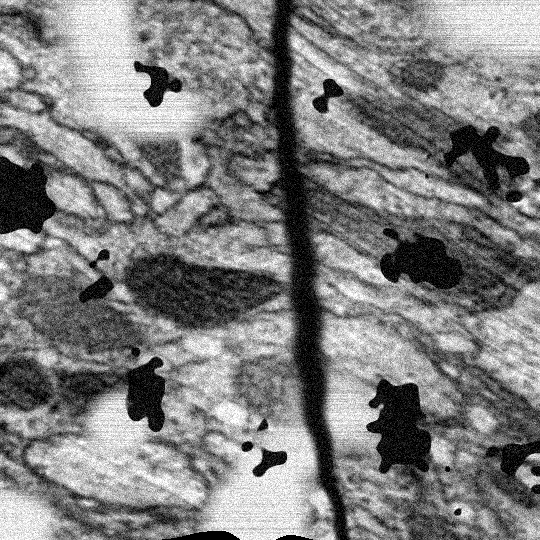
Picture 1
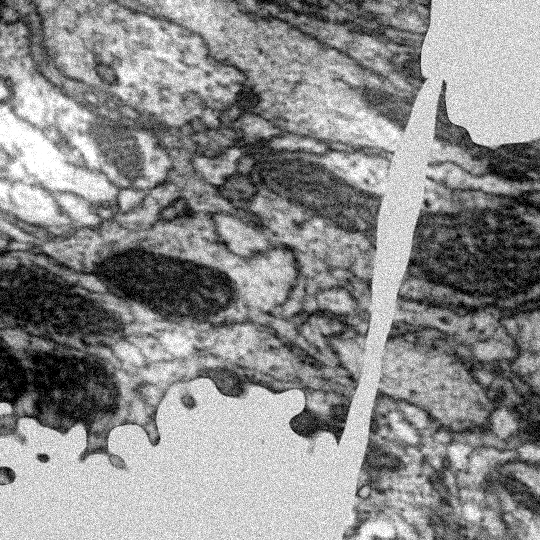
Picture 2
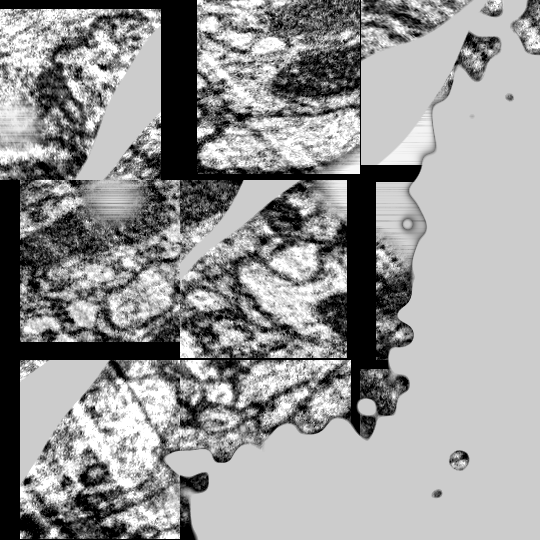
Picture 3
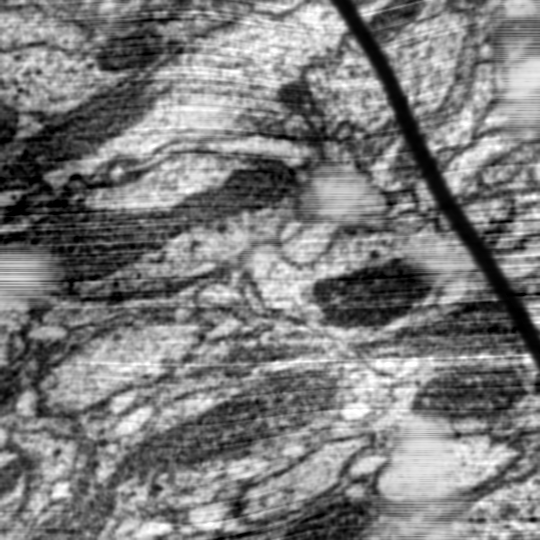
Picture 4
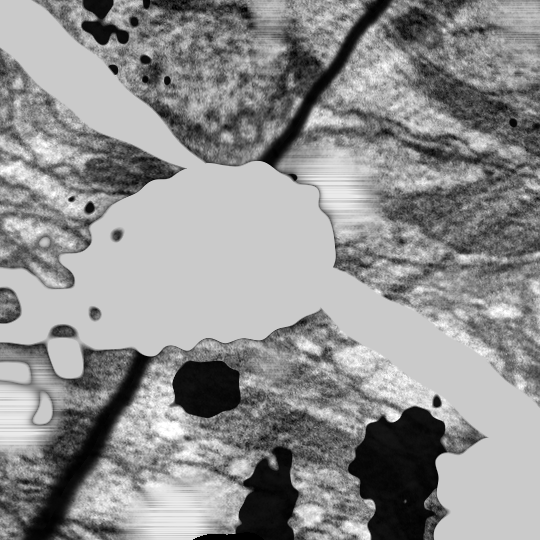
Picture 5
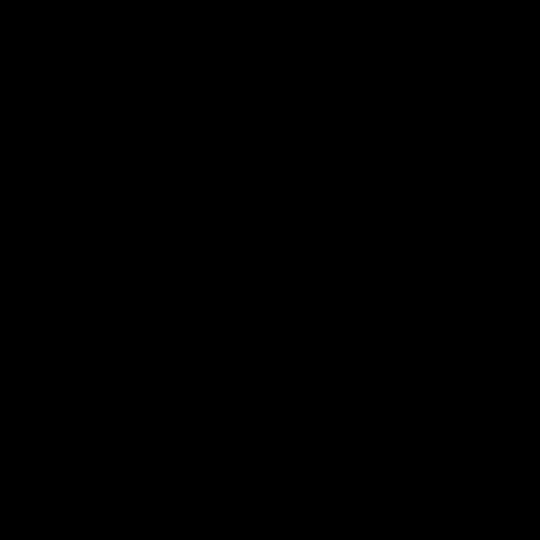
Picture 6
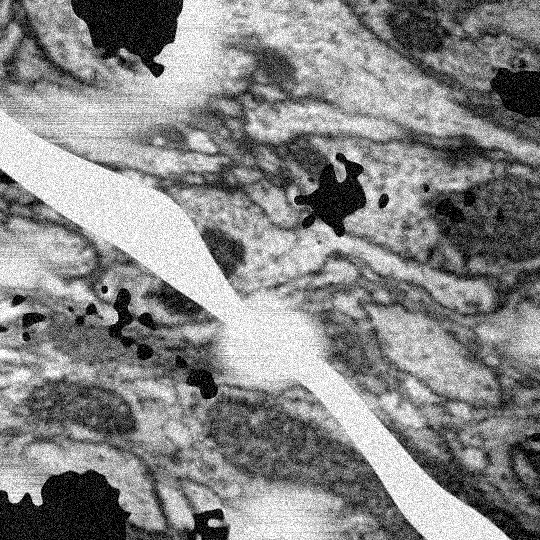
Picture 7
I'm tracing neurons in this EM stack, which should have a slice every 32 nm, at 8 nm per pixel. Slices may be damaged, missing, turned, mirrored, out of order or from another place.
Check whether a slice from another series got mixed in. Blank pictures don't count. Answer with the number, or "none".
none

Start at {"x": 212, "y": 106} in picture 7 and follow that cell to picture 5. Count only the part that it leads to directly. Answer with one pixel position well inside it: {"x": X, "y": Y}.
{"x": 245, "y": 127}

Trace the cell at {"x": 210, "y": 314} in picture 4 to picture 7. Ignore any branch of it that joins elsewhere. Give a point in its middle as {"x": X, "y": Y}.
{"x": 349, "y": 302}

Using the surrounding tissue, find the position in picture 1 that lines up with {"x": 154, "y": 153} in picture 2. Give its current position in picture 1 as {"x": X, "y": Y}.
{"x": 192, "y": 151}

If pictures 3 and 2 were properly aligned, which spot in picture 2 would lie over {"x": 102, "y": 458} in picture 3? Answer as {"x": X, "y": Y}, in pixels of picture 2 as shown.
{"x": 98, "y": 55}

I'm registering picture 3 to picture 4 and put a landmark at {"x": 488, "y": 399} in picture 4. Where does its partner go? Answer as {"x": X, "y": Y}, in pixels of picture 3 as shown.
{"x": 352, "y": 76}

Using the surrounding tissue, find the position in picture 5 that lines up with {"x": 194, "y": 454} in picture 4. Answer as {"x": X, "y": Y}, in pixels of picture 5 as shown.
{"x": 322, "y": 455}

